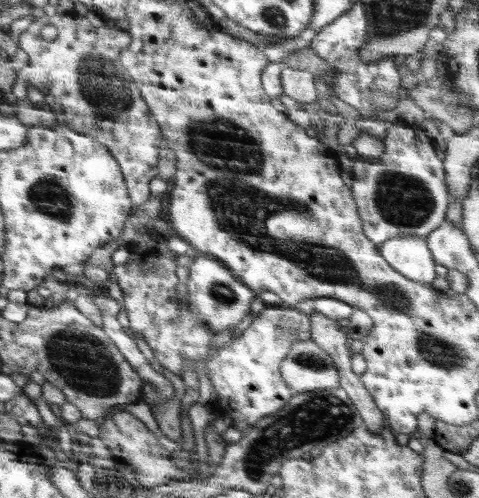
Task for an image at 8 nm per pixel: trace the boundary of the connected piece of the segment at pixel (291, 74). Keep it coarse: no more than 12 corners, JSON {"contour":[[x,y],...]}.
{"contour":[[286,67],[283,93],[302,104],[317,100],[314,75]]}

